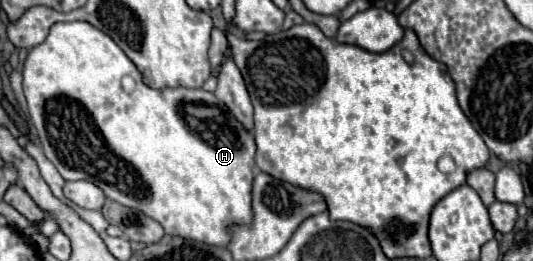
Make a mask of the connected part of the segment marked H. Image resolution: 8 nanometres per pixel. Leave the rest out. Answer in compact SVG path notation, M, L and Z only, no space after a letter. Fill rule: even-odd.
M70 21L70 23L54 23L50 27L48 37L44 39L44 43L32 47L26 55L26 61L22 69L23 91L28 103L28 117L32 119L32 125L38 133L38 139L42 143L44 155L54 163L54 167L60 171L60 175L68 181L76 181L76 179L84 179L90 181L94 185L98 185L102 189L102 193L106 193L106 199L116 201L120 205L132 207L132 209L140 209L144 211L148 217L156 219L164 231L168 235L178 235L184 239L194 239L194 241L202 241L208 245L228 245L230 241L230 233L228 233L228 225L244 225L252 221L252 169L254 169L254 153L256 153L256 145L254 145L254 137L242 127L242 123L226 109L226 105L222 105L222 101L216 99L214 93L208 93L204 89L186 89L186 87L174 87L174 89L150 89L144 81L142 81L142 73L136 69L136 65L126 57L126 53L100 29L92 27L86 21Z

